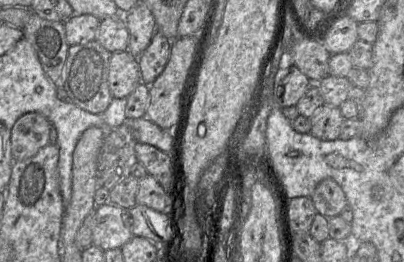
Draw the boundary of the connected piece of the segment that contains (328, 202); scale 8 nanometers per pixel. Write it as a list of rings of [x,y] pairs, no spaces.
[[[327,178],[317,185],[311,196],[311,200],[317,213],[324,217],[338,216],[347,207],[344,192],[331,178]]]

